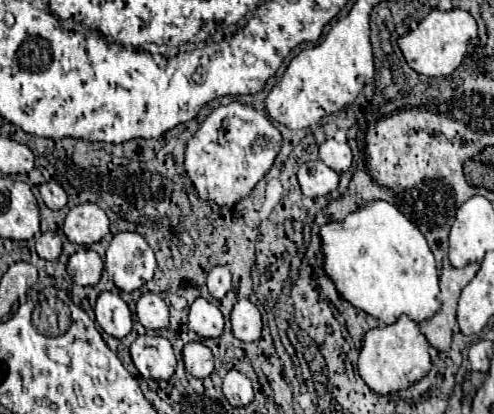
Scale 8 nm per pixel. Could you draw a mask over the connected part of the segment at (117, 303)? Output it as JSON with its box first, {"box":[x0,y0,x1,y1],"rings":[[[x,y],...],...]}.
{"box":[95,291,133,339],"rings":[[[103,291],[99,295],[95,305],[95,319],[99,327],[115,339],[123,339],[125,335],[131,333],[133,327],[131,311],[127,303],[117,293],[109,293],[109,291]]]}

